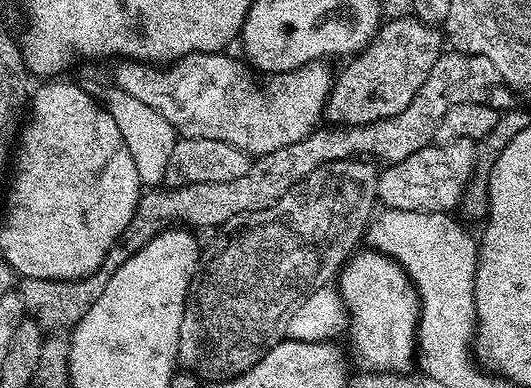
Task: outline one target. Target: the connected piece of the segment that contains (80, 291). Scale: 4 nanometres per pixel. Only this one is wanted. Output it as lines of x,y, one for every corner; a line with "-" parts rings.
447,50
436,61
436,65
432,65
432,73
428,73
428,81
424,81
424,85
420,85
420,93
416,93
416,97
412,97
412,105
408,105
408,109
404,109
404,113
396,113
396,117
388,117
375,123
365,123
359,127
330,125
325,128
327,131
315,130
308,137
296,141
296,145
284,145
284,149
276,149
276,153
257,156
251,162
248,173
244,173
244,177
236,177
236,181
204,181
183,187
162,185
157,189
143,190
140,201
136,205
136,213
132,213
132,221
128,221
122,238
107,253
106,260
102,262
102,266
98,270
84,276
83,279
22,279
19,282
20,285
17,284
16,290
24,301
27,316
35,319
42,327
43,332
65,332
67,329
74,328
80,321
80,317
84,317
84,313
88,313
88,309
92,309
96,297
100,297
100,293
104,293
104,289
108,285
108,277
112,272
120,269
120,265
124,265
124,261
128,261
128,257
132,257
132,253
144,249
144,245
148,245
148,241
152,241
152,237
156,237
167,227
175,225
185,225
190,229
223,227
229,219
240,213
259,211
280,201
280,197
284,197
284,193
288,193
288,189
292,189
292,185
296,185
296,181
308,177
308,173
312,173
312,169
332,161
369,157
374,161
383,159
381,162
386,165
399,163
404,161
404,157
412,157
412,153
429,147
435,142
440,121
444,121
444,113
448,113
448,109
452,109
452,105
464,105
465,103
488,105
501,113
511,106
510,99
512,100
510,86
502,80
500,73
496,73
496,65
492,65
492,61
488,61
488,57
464,55
460,51

